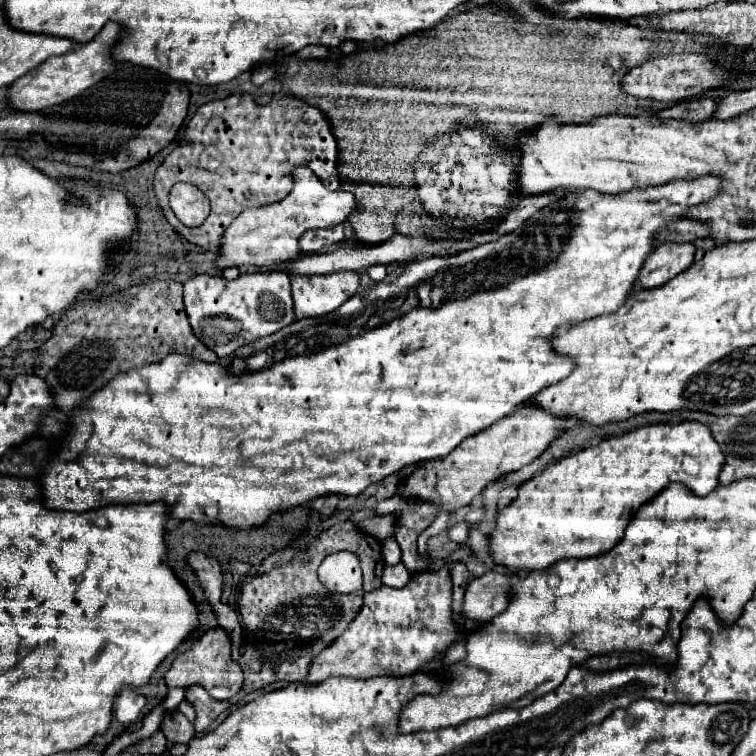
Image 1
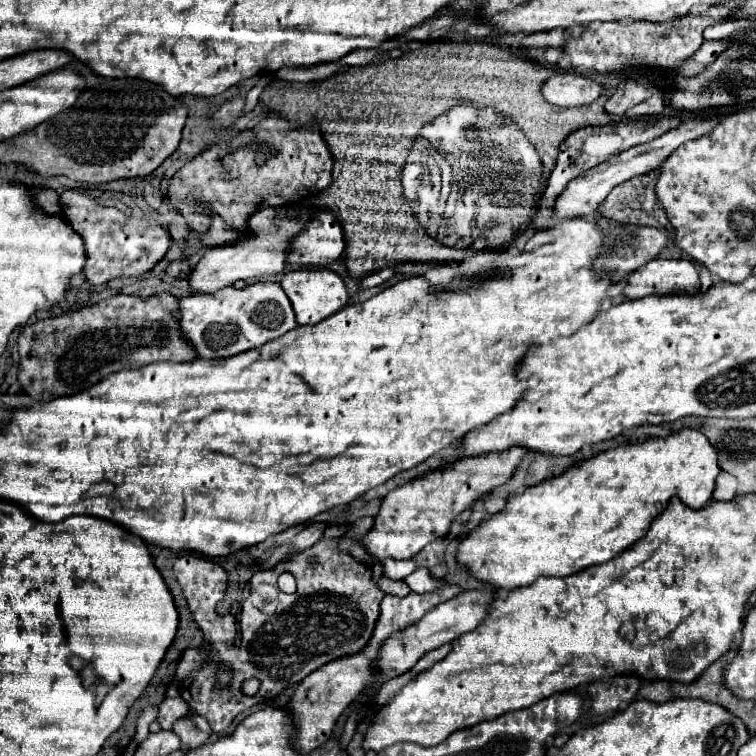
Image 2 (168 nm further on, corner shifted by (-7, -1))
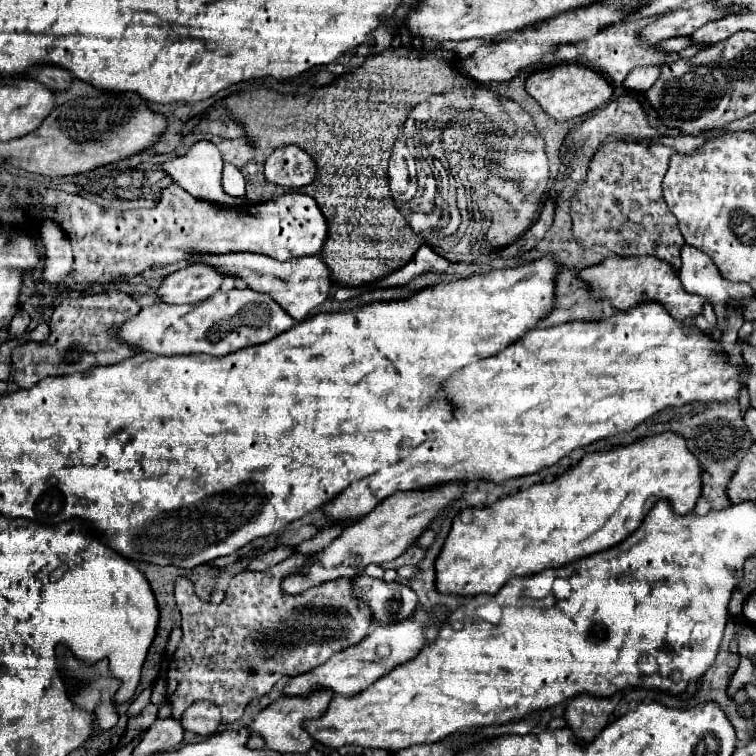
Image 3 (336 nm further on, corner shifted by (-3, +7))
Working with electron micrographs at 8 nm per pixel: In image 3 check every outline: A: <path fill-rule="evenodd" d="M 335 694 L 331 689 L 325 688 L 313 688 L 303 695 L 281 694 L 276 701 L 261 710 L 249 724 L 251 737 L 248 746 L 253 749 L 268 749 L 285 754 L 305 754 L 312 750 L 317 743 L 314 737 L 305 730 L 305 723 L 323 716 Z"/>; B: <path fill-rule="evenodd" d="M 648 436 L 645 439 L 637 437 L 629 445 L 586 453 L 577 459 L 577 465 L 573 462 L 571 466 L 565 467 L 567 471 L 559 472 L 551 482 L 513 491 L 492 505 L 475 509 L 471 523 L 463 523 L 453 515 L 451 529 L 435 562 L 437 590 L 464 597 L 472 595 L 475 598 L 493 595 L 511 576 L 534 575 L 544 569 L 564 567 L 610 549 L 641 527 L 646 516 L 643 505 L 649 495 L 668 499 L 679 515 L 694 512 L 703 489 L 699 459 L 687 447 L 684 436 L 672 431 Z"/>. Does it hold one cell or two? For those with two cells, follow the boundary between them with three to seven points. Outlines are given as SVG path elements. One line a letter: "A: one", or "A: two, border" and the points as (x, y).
A: one
B: one

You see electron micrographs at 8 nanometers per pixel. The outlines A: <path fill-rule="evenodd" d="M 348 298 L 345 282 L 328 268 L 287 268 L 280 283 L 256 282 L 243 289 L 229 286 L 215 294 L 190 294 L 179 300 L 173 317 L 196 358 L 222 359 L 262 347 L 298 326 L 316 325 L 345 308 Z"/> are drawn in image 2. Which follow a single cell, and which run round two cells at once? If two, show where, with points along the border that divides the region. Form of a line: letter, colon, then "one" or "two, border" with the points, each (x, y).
A: two, border (280, 283), (279, 286), (292, 307), (294, 318), (298, 325)

